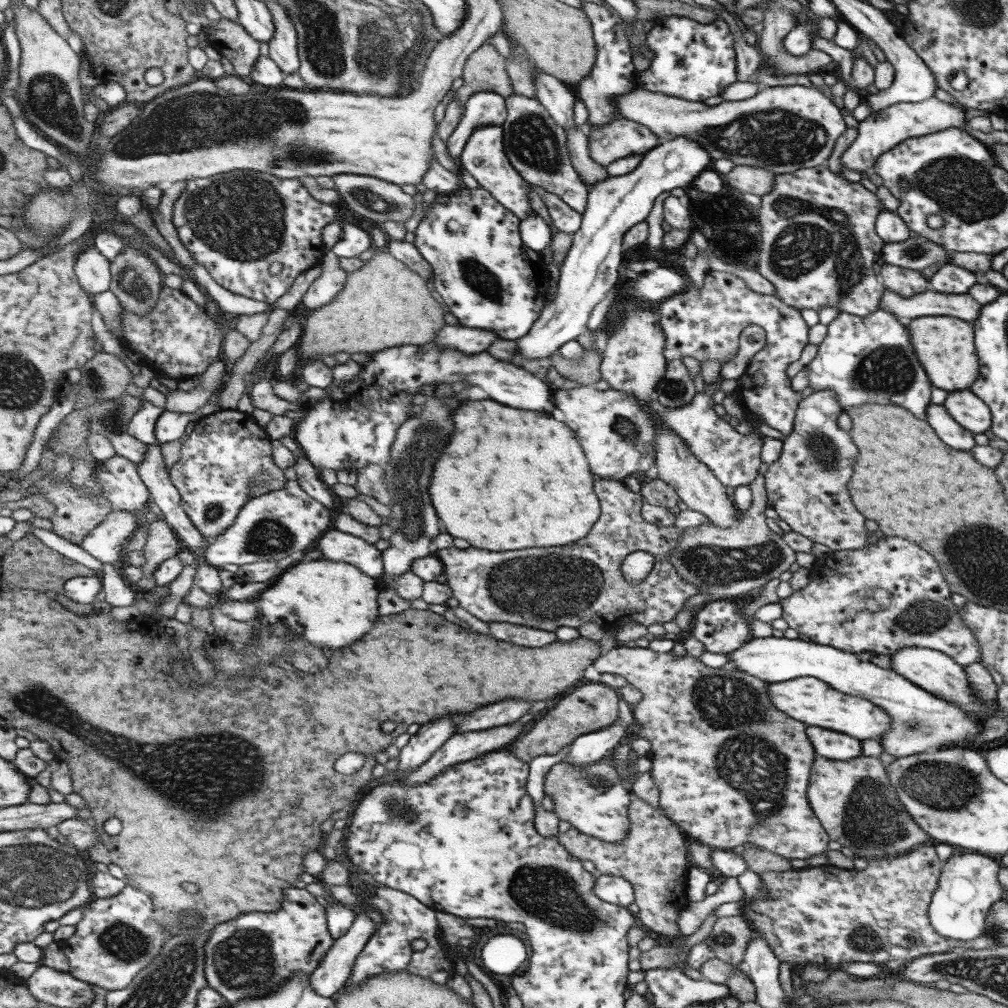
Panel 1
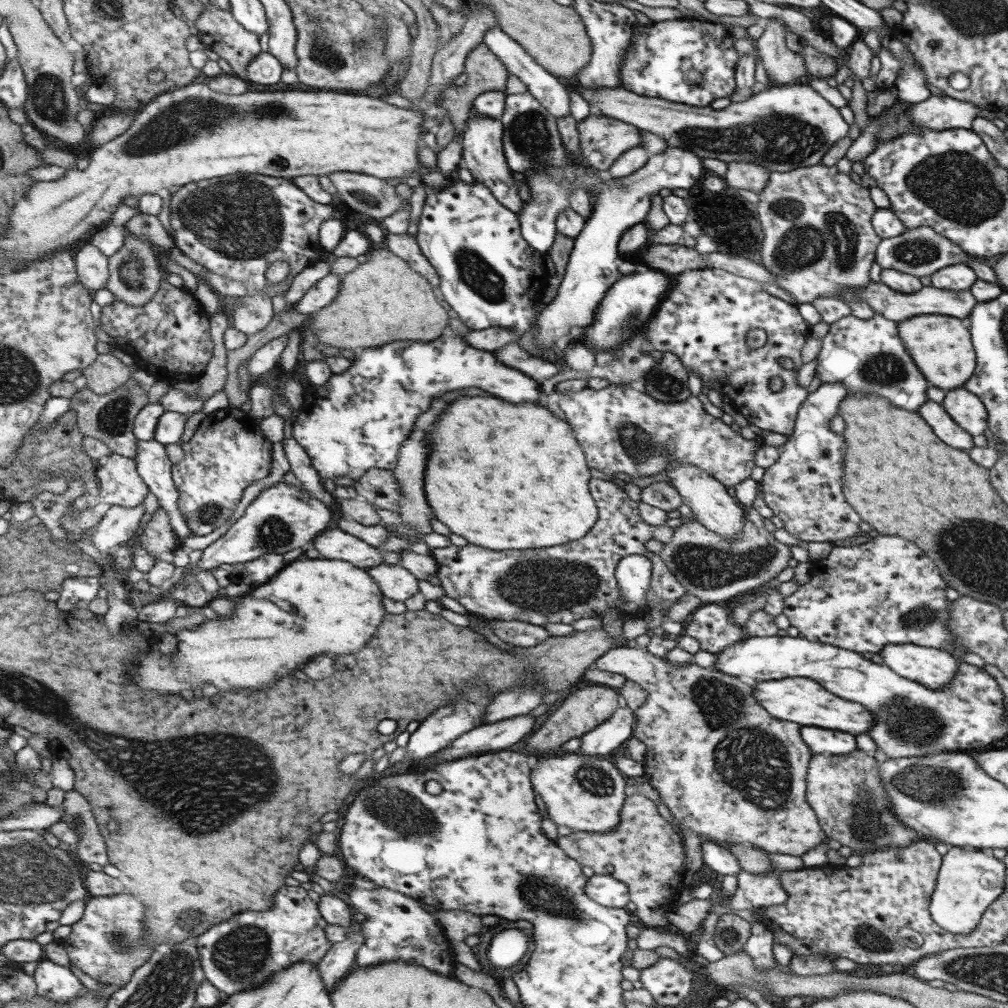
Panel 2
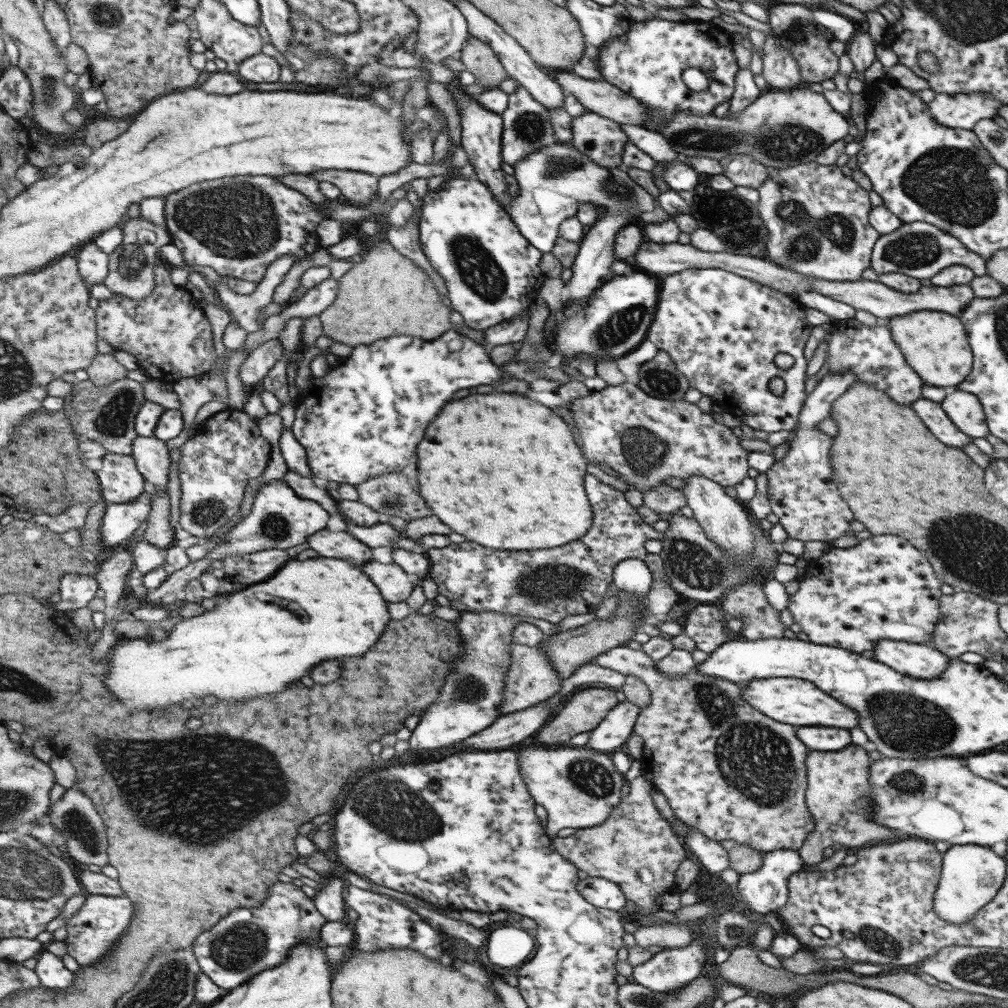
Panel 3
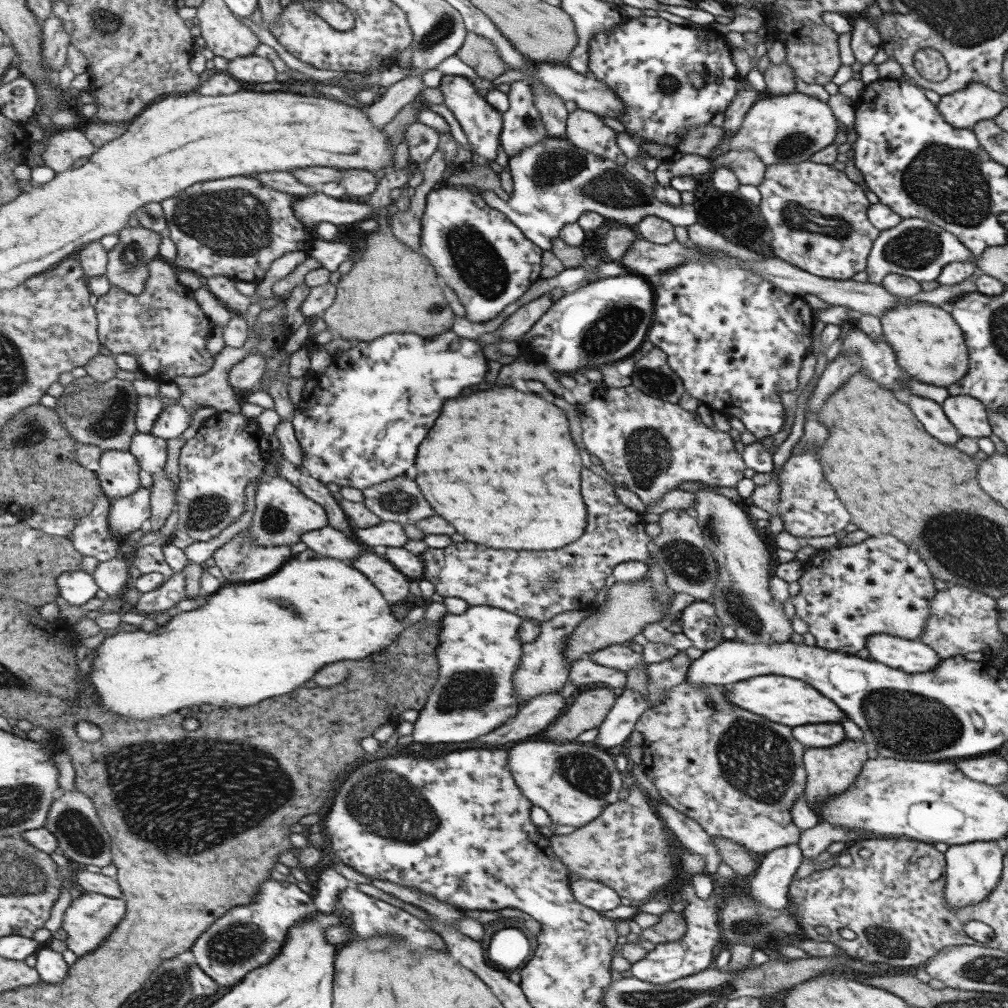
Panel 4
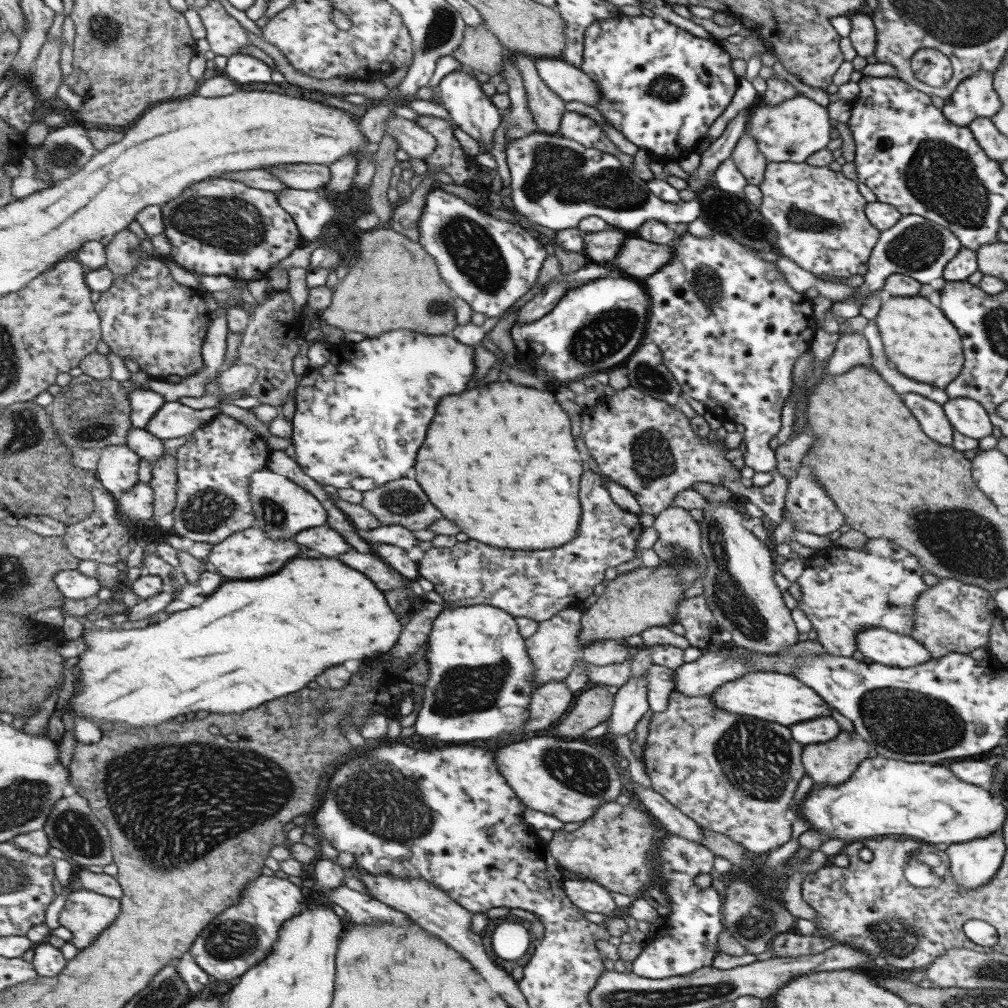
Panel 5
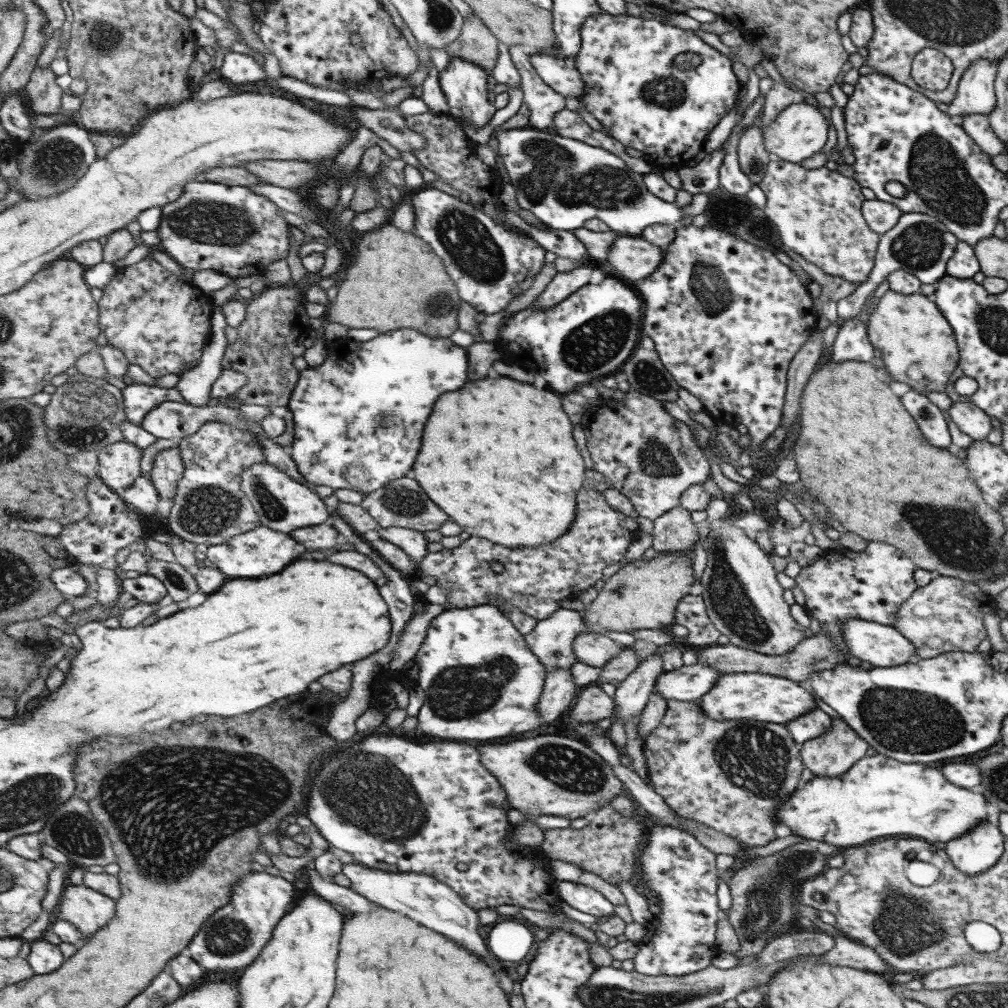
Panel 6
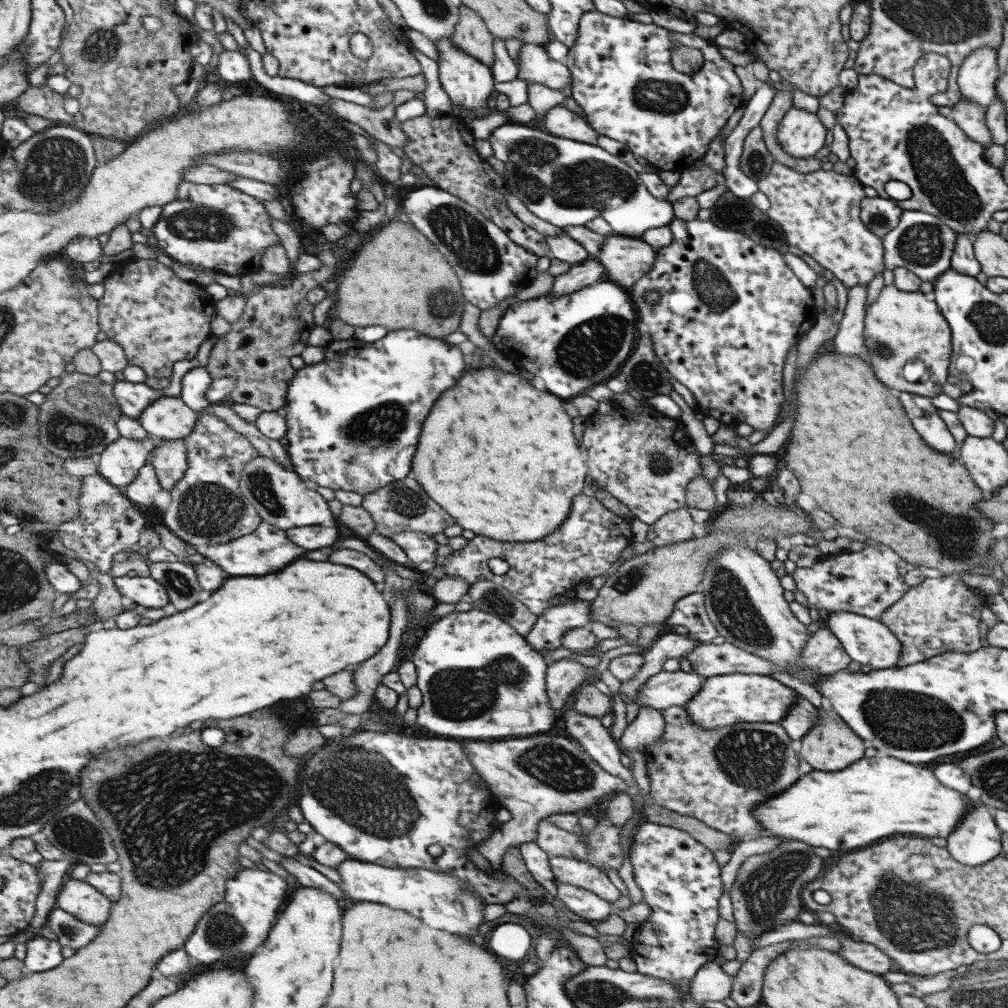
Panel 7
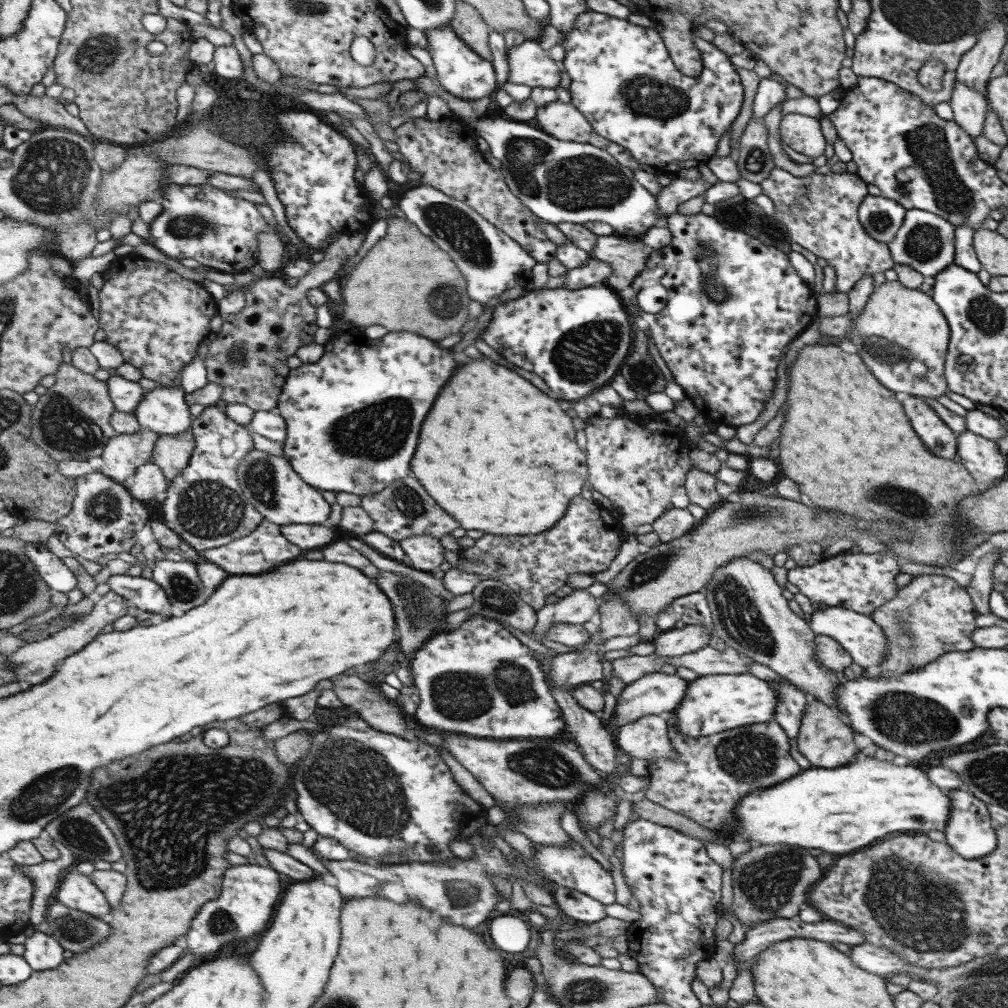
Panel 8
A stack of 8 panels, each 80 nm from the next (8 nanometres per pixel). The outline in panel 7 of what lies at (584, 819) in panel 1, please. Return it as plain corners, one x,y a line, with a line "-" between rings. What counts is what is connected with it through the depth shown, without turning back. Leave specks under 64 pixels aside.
542,734
532,737
511,738
511,740
499,740
499,742
462,742
462,747
477,769
481,778
488,782
486,785
493,793
494,798
508,811
512,817
501,824
497,834
487,838
478,846
478,852
486,857
494,868
500,868
503,864
503,856
507,848
519,847
527,842
537,842
539,836
540,820
547,819
549,815
559,813
573,813
577,810
585,810
589,806
595,806
604,796
611,796
617,792
627,792
627,781
609,775
599,767
595,760
589,757
577,742
567,740
567,737
557,734

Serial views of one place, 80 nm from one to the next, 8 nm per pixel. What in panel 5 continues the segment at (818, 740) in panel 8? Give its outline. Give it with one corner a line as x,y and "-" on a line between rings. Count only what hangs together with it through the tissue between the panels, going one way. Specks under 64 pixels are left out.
845,730
823,744
803,745
802,768
813,785
835,786
851,778
853,770
867,758
868,745
853,732

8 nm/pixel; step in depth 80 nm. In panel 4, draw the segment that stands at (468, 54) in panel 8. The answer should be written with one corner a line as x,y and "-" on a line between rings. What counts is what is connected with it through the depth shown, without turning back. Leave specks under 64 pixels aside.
447,75
441,83
440,90
444,95
445,104
453,111
463,130
469,137
467,146
473,155
486,165
487,160
494,161
502,145
501,135
504,127
504,113
499,112
492,104
486,101
475,88
475,84
464,76

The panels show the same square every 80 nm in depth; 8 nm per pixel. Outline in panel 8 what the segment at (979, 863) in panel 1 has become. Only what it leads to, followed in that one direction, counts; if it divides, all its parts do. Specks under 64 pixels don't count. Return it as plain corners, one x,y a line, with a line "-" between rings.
961,788
952,791
945,790
945,793
948,793
950,806
948,820
944,824
945,830
943,830
947,844
960,857
967,860
990,853
997,846
997,841
995,841
995,833
993,833
994,823
988,815
986,804

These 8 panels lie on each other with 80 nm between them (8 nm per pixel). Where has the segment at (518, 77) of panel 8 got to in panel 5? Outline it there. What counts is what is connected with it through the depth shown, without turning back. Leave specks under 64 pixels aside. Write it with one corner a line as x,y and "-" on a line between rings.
538,58
535,59
536,67
543,80
549,85
551,92
557,93
557,96
563,102
583,102
584,105
593,107
600,101
600,91
596,87
596,83
588,77
580,68
575,68
562,59
554,58

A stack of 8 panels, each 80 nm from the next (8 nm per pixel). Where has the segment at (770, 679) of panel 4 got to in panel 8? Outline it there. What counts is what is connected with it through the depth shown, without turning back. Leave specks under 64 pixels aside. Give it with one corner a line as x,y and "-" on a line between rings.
748,672
700,676
689,681
684,692
685,698
681,698
673,712
677,716
675,727
685,737
710,737
723,730
769,722
775,718
777,693
768,681
755,678

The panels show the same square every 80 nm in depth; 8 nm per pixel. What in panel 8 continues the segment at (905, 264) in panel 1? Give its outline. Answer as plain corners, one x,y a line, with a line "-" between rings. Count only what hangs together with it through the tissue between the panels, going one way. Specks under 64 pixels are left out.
911,208
905,211
901,227
886,246
893,264
907,264
918,270
921,276
933,277
953,263
954,228
945,219
931,212

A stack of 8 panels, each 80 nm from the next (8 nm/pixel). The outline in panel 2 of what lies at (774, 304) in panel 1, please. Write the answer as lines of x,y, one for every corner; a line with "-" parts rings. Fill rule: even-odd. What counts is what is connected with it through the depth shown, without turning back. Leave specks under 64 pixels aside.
695,269
673,275
669,292
658,303
648,324
648,342
656,351
673,354
683,369
692,370
702,383
711,382
710,389
729,400
736,410
747,420
748,424
761,430
789,435
794,427
794,420
801,402
806,399
807,391
799,386
795,378
801,368
800,352
805,339
809,337
810,326
799,314
797,306
767,294
761,283
731,274
721,269
-
752,328
765,331
766,341
763,346
749,350
745,335
-
787,358
795,365
794,369
782,369
778,360
-
773,380
773,388
767,382

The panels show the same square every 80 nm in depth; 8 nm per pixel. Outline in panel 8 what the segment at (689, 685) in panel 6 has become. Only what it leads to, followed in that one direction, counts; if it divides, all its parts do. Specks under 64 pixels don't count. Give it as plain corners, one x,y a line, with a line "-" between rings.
662,672
649,673
630,682
617,696
613,714
609,716
609,722
605,724
605,731
614,736
621,726
635,721
635,718
643,715
666,715
673,712
681,702
681,698
685,698
684,690
688,682
689,680
679,678
676,673
663,674

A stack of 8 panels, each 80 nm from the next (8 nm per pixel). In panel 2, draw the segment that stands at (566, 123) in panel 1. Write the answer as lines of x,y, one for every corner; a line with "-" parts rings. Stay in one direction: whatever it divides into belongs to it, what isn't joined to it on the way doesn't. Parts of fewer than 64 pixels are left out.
500,27
486,30
484,42
501,59
510,74
516,74
527,86
528,91
552,114
556,119
569,115
569,97
567,97
566,83
541,66
532,54
529,54
517,40

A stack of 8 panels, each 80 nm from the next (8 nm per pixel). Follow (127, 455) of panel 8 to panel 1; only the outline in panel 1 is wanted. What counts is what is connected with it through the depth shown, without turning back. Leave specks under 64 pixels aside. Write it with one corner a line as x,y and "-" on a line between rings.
117,455
106,461
97,462
94,474
102,484
103,499
109,501
115,509
143,514
147,504
153,501
149,487
141,478
139,465
128,458

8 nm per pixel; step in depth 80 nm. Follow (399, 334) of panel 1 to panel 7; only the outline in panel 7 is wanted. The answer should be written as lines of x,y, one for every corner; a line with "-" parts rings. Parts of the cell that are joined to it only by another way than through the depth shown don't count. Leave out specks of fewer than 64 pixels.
397,218
391,220
381,232
375,232
375,238
359,252
355,266
346,272
337,288
338,319
353,327
381,324
389,330
417,328
433,338
445,338
461,330
461,318
470,303
465,294
461,294
461,280
445,254
412,223

